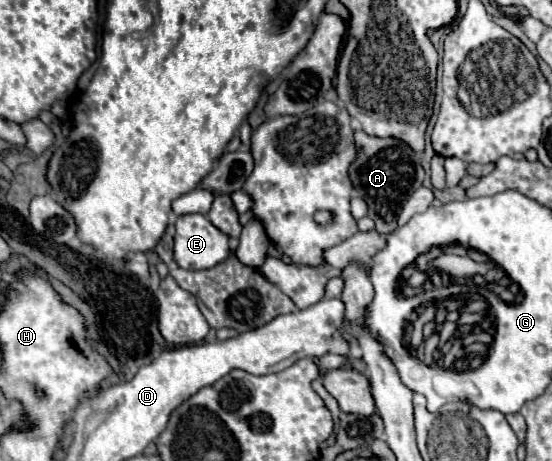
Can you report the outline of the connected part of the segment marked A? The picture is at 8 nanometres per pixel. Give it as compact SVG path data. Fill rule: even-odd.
M354 132L354 138L358 148L358 158L350 166L350 180L354 184L356 196L364 198L368 204L368 216L374 220L376 232L390 234L396 230L398 214L402 212L402 206L406 204L408 196L418 186L422 186L424 168L414 150L398 138L376 138L368 136L366 132Z

